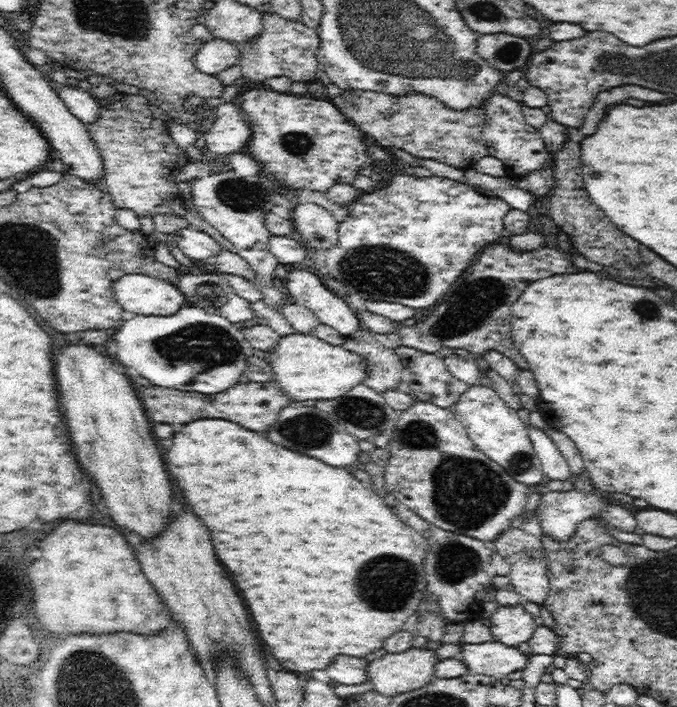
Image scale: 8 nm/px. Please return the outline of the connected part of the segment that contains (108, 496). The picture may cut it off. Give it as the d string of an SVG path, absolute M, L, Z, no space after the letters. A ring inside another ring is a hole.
M66 344L56 356L56 380L60 392L60 404L68 422L72 442L76 446L76 456L82 462L82 468L96 478L96 484L102 490L104 502L110 510L114 522L122 528L134 530L144 538L150 538L164 530L164 524L170 516L172 492L168 476L164 472L164 460L152 436L152 428L141 397L136 394L138 386L130 382L130 376L124 366L115 357L102 354L88 344Z

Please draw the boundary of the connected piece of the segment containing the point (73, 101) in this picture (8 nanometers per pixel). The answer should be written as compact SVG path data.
M67 84L60 86L57 90L59 98L62 98L68 110L87 126L100 116L99 102L85 88L82 90L74 89L76 88Z

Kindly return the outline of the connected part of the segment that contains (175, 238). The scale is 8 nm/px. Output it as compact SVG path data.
M190 226L170 234L170 238L192 261L212 258L220 254L222 250L220 244L212 236Z

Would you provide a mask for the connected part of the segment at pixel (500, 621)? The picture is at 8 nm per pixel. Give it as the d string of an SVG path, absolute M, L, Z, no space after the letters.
M524 603L500 605L490 616L490 621L494 641L508 646L517 647L521 642L527 642L537 628L534 617L524 609Z

